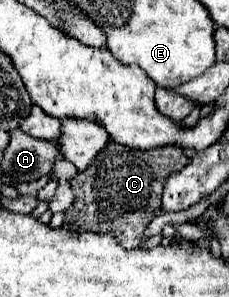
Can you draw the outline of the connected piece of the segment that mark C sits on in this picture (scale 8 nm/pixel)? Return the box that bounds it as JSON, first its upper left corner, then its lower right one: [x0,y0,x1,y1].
[64,141,188,249]

